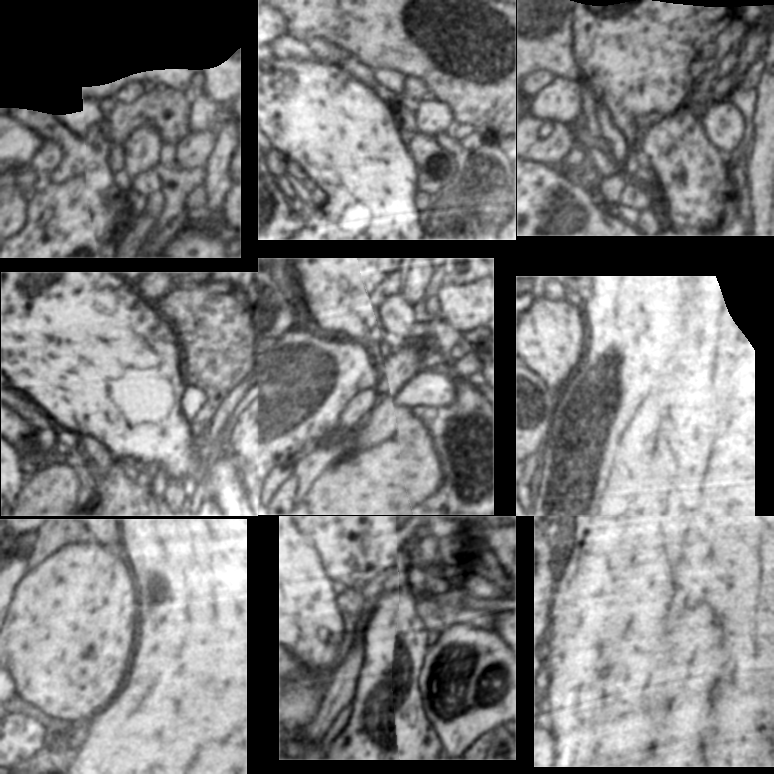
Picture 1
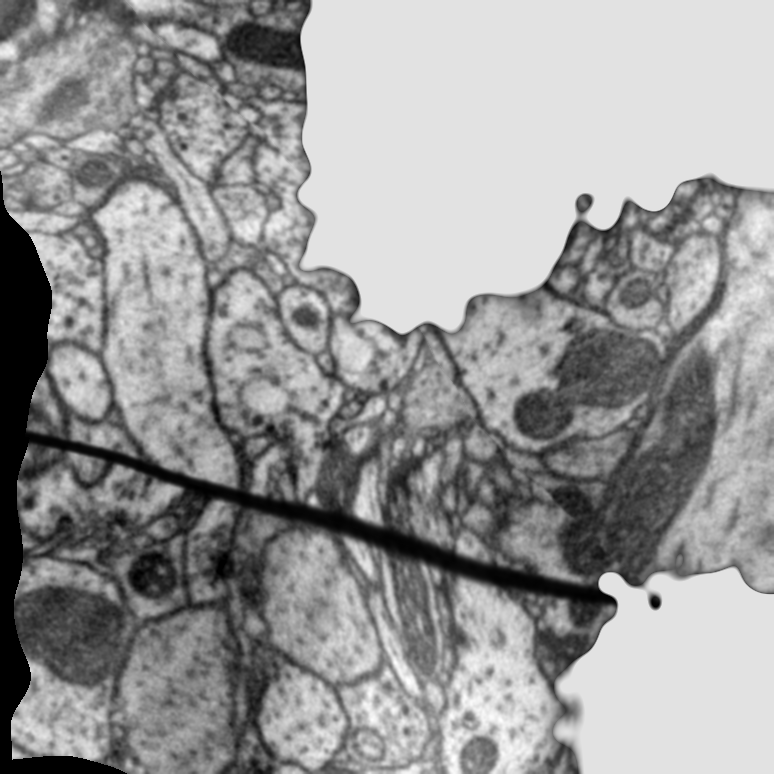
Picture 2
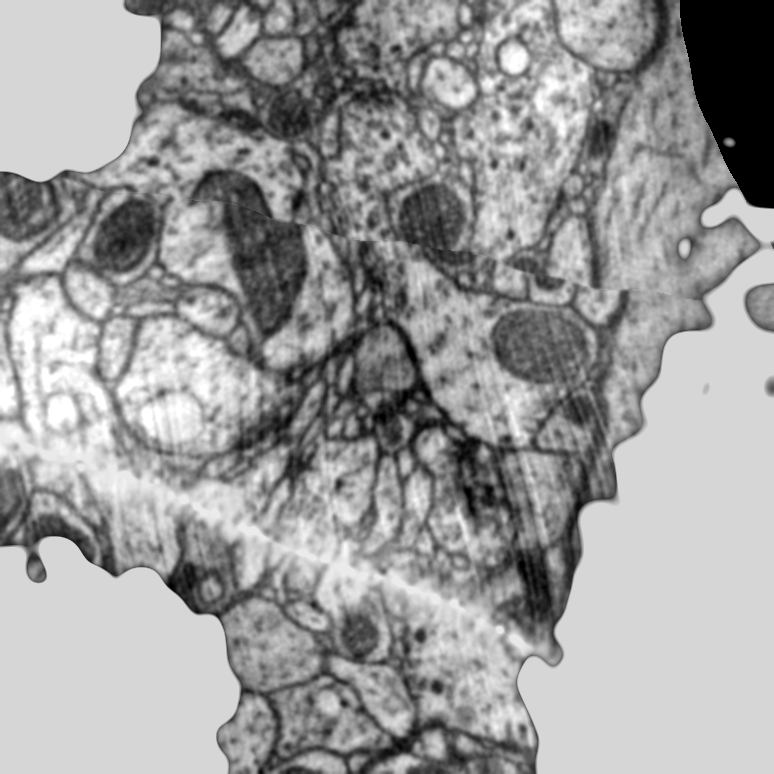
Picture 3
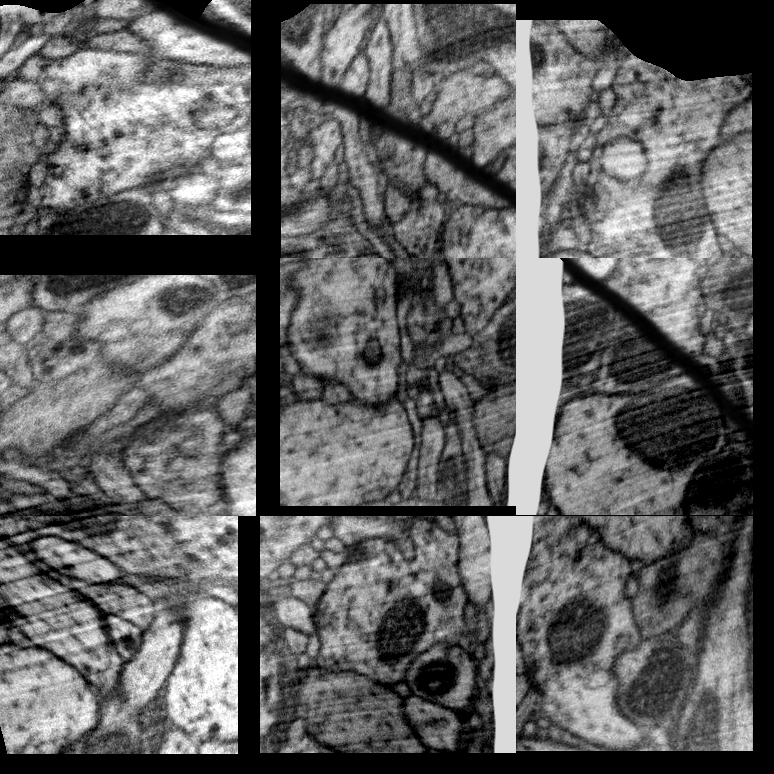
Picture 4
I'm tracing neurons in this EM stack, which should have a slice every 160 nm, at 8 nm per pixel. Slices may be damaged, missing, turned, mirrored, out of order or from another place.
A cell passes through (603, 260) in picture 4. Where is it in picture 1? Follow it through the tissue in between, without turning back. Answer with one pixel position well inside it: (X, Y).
(722, 125)

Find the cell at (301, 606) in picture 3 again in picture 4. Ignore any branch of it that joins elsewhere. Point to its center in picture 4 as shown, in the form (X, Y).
(438, 727)

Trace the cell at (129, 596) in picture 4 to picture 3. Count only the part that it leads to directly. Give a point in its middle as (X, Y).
(66, 483)

